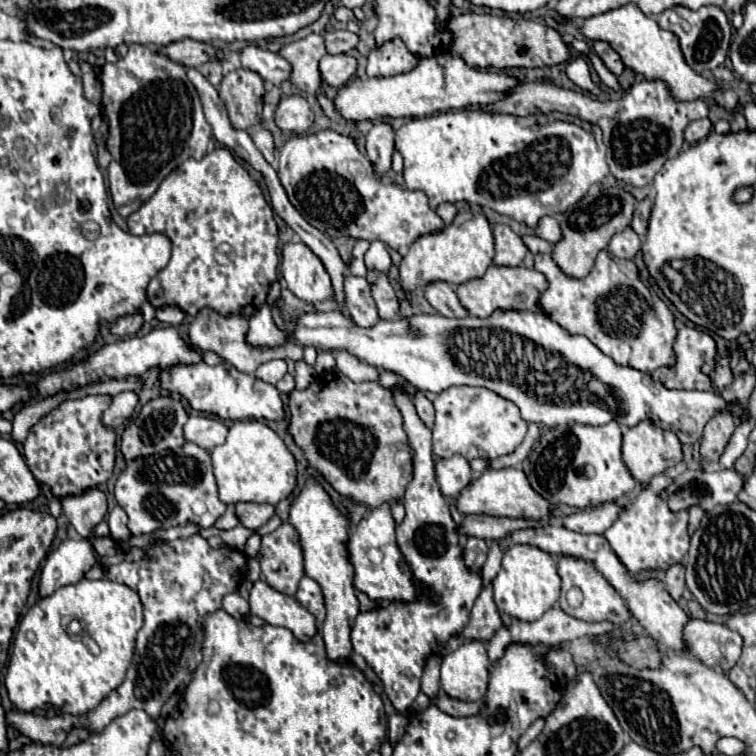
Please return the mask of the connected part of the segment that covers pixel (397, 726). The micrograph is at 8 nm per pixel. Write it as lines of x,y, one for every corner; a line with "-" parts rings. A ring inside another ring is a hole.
395,712
395,714
389,716
389,734
387,734
387,738
389,738
389,744
391,744
391,746
395,746
395,742
399,742
401,734
405,732
407,722
409,722
409,718
407,718
405,714

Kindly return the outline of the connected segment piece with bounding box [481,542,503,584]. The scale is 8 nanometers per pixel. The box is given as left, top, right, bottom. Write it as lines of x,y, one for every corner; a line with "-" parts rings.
493,542
493,544
491,544
491,548
489,548
489,554
487,554
487,560
485,560
483,568
481,568
483,584
491,582
491,580
495,578
495,574
499,572
499,568
501,568
501,556
503,556
501,546
499,546
497,542

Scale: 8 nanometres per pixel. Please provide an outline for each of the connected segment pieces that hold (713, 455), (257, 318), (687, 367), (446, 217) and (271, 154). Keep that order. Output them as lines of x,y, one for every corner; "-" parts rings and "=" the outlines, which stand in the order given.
729,412
715,414
701,436
701,460
705,462
717,462
723,454
731,434
735,432
735,420
=
263,304
251,318
249,318
249,332
247,340
253,346
279,346
289,340
289,334
279,330
271,318
271,306
=
681,326
675,340
677,364
673,368
657,368
651,376
663,382
667,388
685,390
709,390
709,378
701,372
703,362
715,362
715,340
703,330
=
439,204
437,206
437,214
441,216
441,220
451,226
451,222
455,220
455,214
457,214
457,208
453,204
=
255,128
253,134
251,134
255,146
263,152
265,160
267,162
273,162
275,160
275,142
273,142
273,134
265,128

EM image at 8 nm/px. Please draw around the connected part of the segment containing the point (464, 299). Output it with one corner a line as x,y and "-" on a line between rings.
491,266
483,278
469,280
457,286
457,296
461,304
479,318
489,318
495,310
529,310
539,302
539,294
547,290
547,278
537,270
529,270
525,266
507,268
507,266

